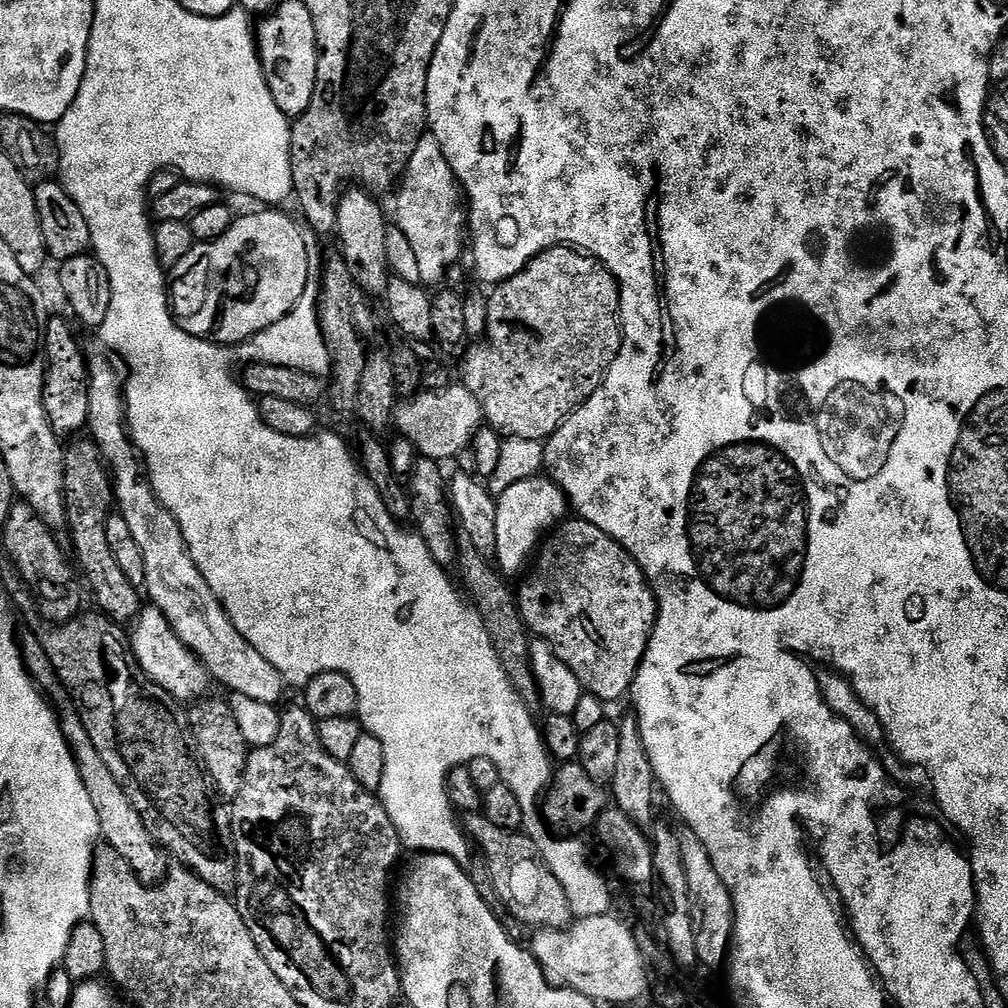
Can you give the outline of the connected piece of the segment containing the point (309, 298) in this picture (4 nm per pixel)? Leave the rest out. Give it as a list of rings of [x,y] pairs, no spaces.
[[[316,262],[309,263],[308,281],[302,298],[298,298],[294,310],[290,310],[290,314],[286,314],[286,318],[274,322],[274,326],[262,330],[243,345],[242,351],[244,351],[245,361],[290,366],[303,372],[331,369],[332,359],[326,350],[326,342],[322,338],[322,330],[316,313],[321,275],[321,265],[316,265]]]

